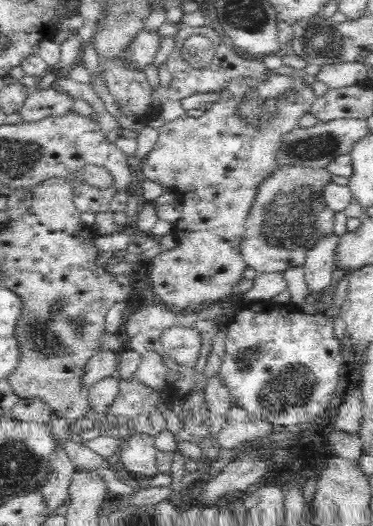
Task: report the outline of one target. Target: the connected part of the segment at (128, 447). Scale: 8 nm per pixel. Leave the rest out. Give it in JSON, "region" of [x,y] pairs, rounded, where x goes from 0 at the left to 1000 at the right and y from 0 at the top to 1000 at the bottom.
{"region":[[[362,823],[322,850],[324,878],[340,899],[378,901],[394,909],[424,903],[416,878],[416,835],[383,823]]]}

